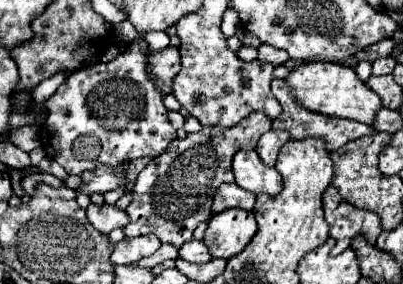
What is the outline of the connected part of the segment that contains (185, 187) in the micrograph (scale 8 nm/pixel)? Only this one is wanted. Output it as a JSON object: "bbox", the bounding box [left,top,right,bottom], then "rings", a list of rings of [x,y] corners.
{"bbox":[123,111,271,267],"rings":[[[253,111],[249,113],[243,121],[239,121],[239,125],[233,125],[229,129],[219,129],[213,125],[203,125],[201,131],[197,133],[189,133],[185,139],[173,139],[171,145],[167,147],[167,153],[161,153],[159,157],[155,157],[139,175],[135,181],[135,189],[133,189],[133,201],[129,203],[129,207],[125,209],[131,217],[131,223],[127,227],[123,227],[127,237],[137,237],[137,235],[147,235],[153,233],[157,235],[163,245],[157,253],[153,253],[151,257],[135,263],[141,267],[155,267],[157,263],[163,263],[165,259],[177,259],[179,257],[179,249],[183,243],[193,239],[193,229],[207,221],[211,217],[211,205],[213,205],[213,193],[217,191],[217,187],[221,183],[229,183],[233,181],[233,171],[231,171],[231,159],[237,153],[239,147],[255,147],[259,137],[263,133],[267,133],[271,129],[271,119],[267,115],[263,115],[261,111]]]}

